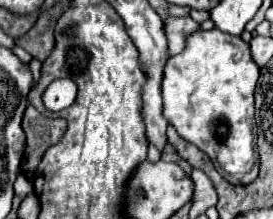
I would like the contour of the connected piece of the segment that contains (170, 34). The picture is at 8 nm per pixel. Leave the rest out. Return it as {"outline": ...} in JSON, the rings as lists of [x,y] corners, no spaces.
{"outline":[[[168,17],[164,20],[163,30],[168,40],[168,57],[171,57],[185,49],[185,39],[199,31],[199,23],[195,23],[191,17]]]}

